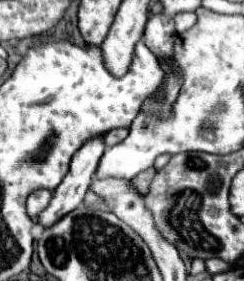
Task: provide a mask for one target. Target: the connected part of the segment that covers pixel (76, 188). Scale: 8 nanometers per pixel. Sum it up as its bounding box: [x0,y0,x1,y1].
[41,136,103,226]

